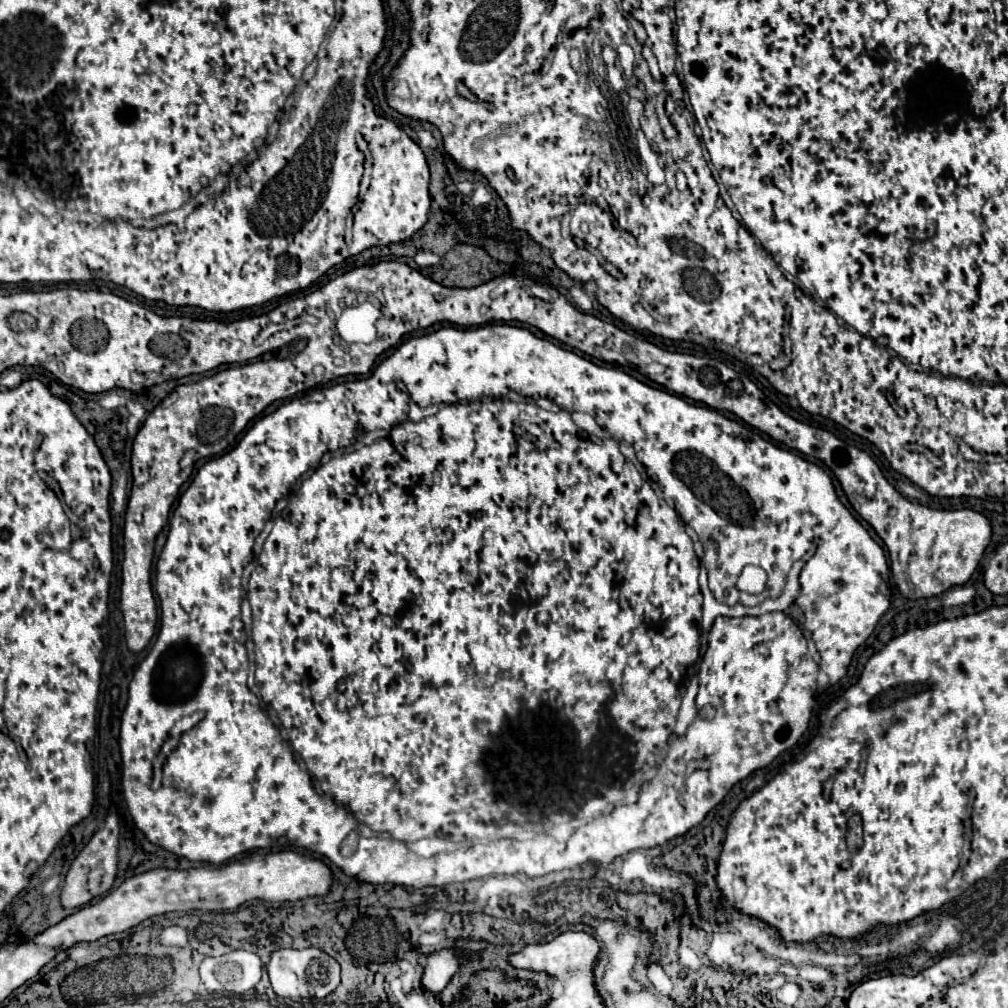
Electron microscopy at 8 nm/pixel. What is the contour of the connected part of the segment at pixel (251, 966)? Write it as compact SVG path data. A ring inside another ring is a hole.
M234 950L226 956L204 958L200 964L200 978L208 992L244 994L262 978L262 960L246 950Z

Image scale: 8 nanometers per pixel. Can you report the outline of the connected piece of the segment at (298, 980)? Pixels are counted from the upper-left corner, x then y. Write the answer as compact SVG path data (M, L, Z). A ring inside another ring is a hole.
M304 948L304 950L276 950L272 954L272 960L268 964L268 976L272 982L272 990L282 996L294 1001L300 1001L305 998L315 998L323 1000L336 990L338 982L341 982L341 967L326 952L320 948Z

